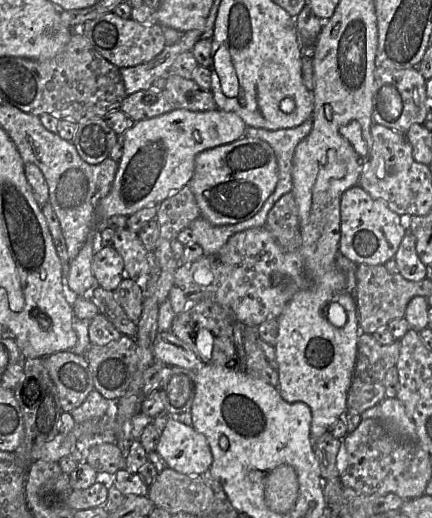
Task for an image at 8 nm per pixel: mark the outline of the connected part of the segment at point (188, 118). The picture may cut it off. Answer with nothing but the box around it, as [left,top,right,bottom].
[67,109,247,296]

